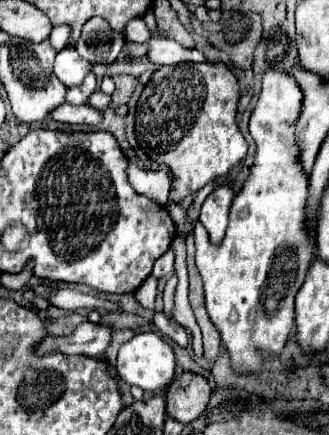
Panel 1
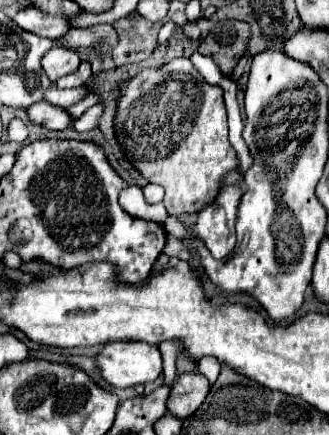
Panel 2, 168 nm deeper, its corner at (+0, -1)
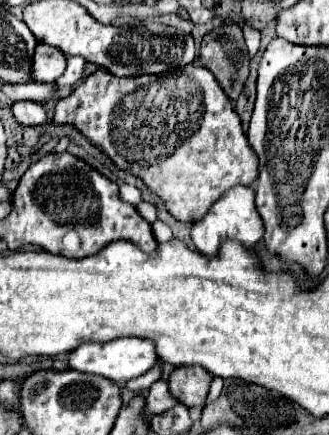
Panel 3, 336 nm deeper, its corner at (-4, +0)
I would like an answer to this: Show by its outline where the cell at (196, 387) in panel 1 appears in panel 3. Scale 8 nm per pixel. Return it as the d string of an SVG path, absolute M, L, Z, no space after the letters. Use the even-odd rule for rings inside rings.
M201 365L177 367L167 379L173 397L187 407L205 405L211 381L213 381L213 375L207 373Z

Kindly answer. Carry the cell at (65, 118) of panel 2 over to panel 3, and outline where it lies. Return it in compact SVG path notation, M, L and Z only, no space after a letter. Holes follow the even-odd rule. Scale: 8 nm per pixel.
M15 101L11 105L11 113L21 125L27 127L37 127L45 123L45 109L41 103L35 101Z

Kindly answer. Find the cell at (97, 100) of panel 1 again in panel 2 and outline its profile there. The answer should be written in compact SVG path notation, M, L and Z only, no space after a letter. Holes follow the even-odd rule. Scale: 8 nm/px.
M51 88L47 92L47 102L61 106L61 108L69 108L73 104L77 104L79 100L83 100L87 96L87 88L73 88L73 90L59 90L59 88Z

